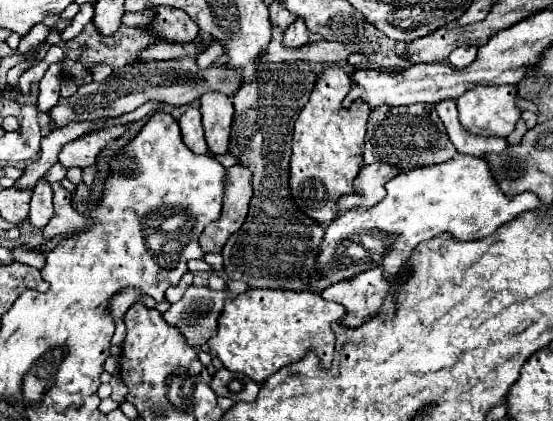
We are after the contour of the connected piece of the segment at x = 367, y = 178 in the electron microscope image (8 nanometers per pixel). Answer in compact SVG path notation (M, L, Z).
M376 162L370 166L362 166L356 180L354 180L354 192L344 194L338 200L338 214L354 208L354 206L372 206L378 204L384 196L384 184L398 174L398 168L392 168L388 164Z

